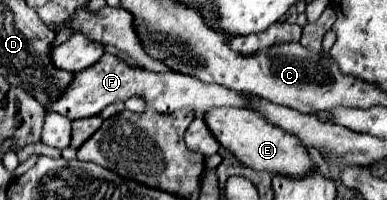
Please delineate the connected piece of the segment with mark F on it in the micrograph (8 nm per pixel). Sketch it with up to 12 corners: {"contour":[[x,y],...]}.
{"contour":[[104,53],[50,111],[70,119],[142,97],[158,113],[246,107],[242,95]]}

